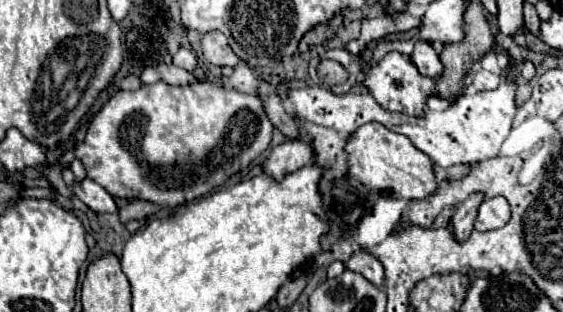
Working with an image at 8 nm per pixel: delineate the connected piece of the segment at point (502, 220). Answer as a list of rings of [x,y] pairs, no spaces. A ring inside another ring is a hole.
[[[493,197],[485,199],[479,207],[479,215],[475,219],[475,229],[477,231],[491,231],[503,227],[511,217],[509,203],[505,197]]]

